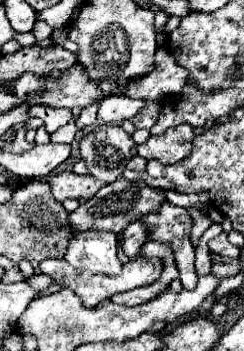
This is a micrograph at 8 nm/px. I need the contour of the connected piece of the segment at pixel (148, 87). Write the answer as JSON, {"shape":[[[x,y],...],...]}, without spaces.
{"shape":[[[159,49],[155,55],[155,69],[149,75],[131,81],[123,93],[133,99],[149,101],[177,95],[179,91],[183,91],[183,87],[187,87],[187,83],[189,83],[189,71],[185,67],[179,67],[179,63],[175,63],[171,51]]]}

